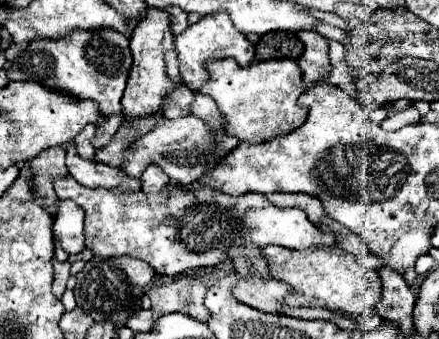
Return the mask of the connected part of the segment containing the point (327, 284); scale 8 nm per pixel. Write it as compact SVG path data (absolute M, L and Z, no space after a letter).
M332 245L330 249L302 249L302 251L290 251L282 247L266 247L262 249L268 265L270 265L270 275L274 279L280 279L288 283L294 289L294 295L286 299L288 305L306 305L306 307L326 307L338 313L344 313L348 317L360 317L364 313L376 313L376 303L382 299L382 285L378 271L366 269L358 263L358 259L346 251L342 251L338 245Z

